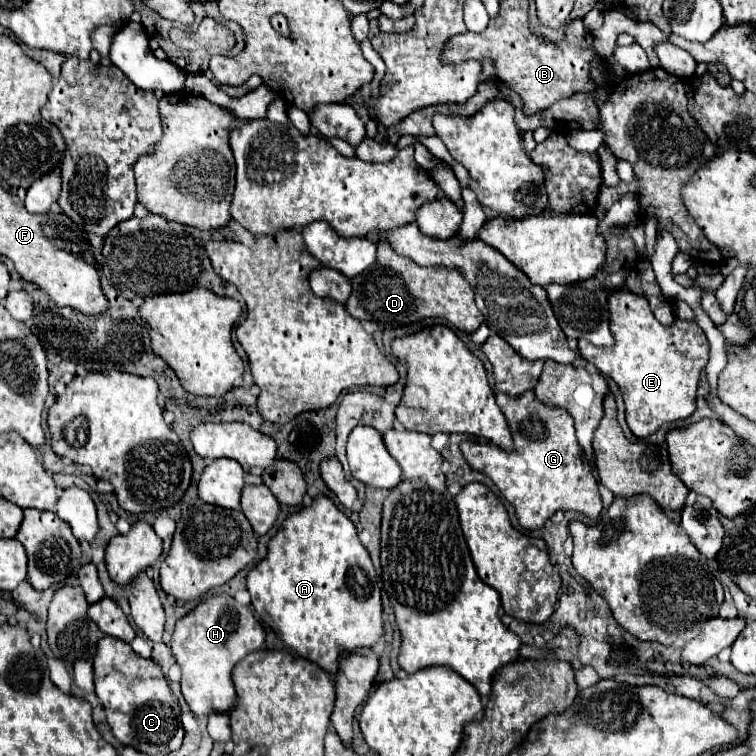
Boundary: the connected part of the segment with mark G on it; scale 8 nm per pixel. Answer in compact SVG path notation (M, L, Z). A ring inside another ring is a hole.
M526 391L518 397L496 393L496 401L512 433L518 435L518 451L524 453L506 453L490 443L464 441L460 449L470 467L494 481L504 499L516 509L516 517L524 529L540 529L556 511L578 511L588 519L596 519L602 511L598 483L576 441L570 413L566 413L566 409L548 409L534 397L534 391Z

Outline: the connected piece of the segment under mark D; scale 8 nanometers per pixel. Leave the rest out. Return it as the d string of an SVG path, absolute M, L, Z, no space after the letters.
M378 241L378 261L370 269L366 269L366 273L360 273L358 277L350 279L350 285L352 285L352 295L346 301L346 309L350 311L350 315L360 321L372 321L380 329L396 329L422 319L440 317L464 333L474 333L484 323L482 313L478 313L478 307L474 303L474 291L462 273L458 273L456 269L420 267L414 261L394 253L388 241Z

